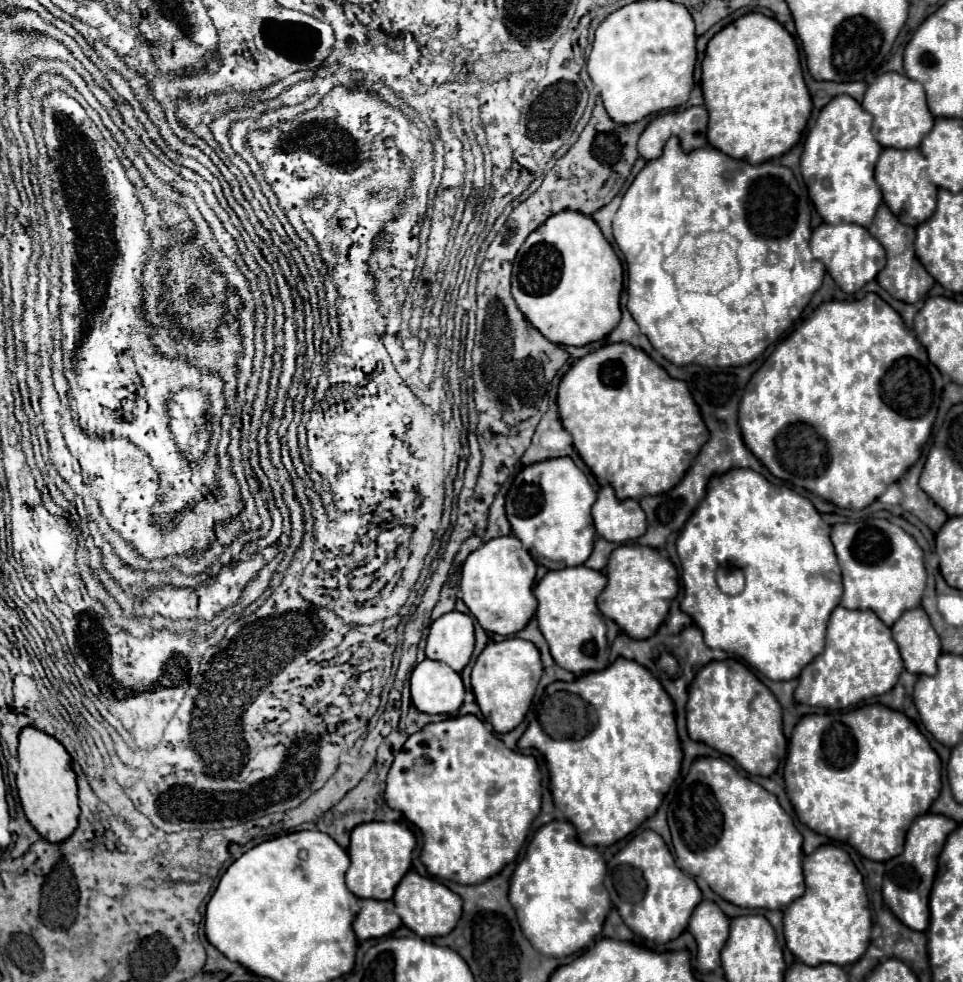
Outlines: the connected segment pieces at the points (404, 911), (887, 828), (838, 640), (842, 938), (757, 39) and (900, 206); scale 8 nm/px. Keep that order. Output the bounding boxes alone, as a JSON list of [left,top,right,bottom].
[[392,869,462,939],[784,703,940,861],[794,607,904,709],[784,845,872,965],[702,13,812,165],[876,147,938,227]]

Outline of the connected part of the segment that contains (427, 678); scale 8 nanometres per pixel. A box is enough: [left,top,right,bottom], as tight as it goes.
[410,659,464,717]

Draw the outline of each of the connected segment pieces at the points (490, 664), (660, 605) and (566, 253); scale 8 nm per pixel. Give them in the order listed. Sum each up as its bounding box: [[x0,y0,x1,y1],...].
[[472,639,542,733],[598,543,678,639],[512,211,622,345]]

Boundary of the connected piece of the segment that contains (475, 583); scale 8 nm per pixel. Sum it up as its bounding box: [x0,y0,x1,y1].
[462,535,536,633]

